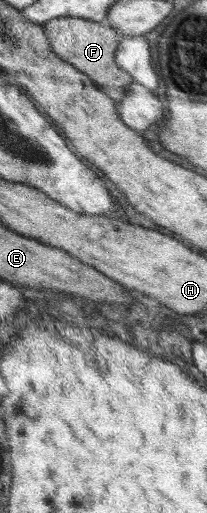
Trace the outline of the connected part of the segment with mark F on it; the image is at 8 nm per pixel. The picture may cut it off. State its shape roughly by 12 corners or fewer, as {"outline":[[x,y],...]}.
{"outline":[[75,17],[42,27],[51,49],[119,102],[134,79],[120,32]]}

